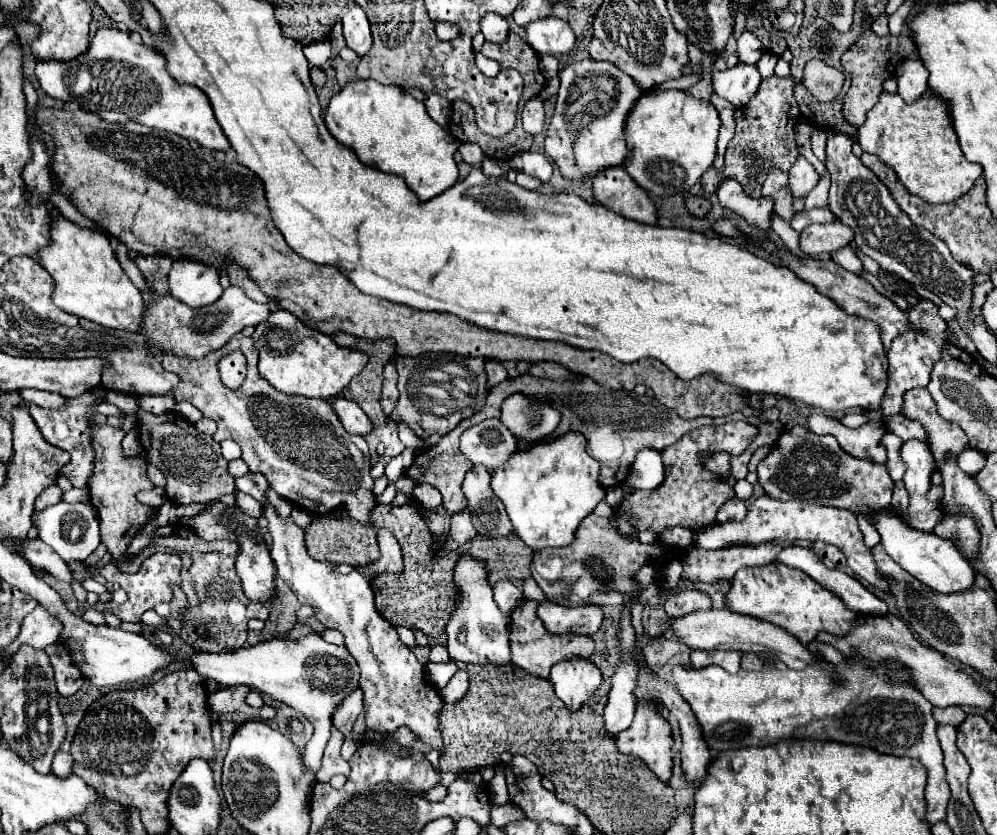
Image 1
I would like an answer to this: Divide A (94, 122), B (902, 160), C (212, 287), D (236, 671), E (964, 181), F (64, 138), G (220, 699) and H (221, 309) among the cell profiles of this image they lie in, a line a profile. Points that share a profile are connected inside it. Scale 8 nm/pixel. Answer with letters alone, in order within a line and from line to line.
A F
B E
C
D
G
H

